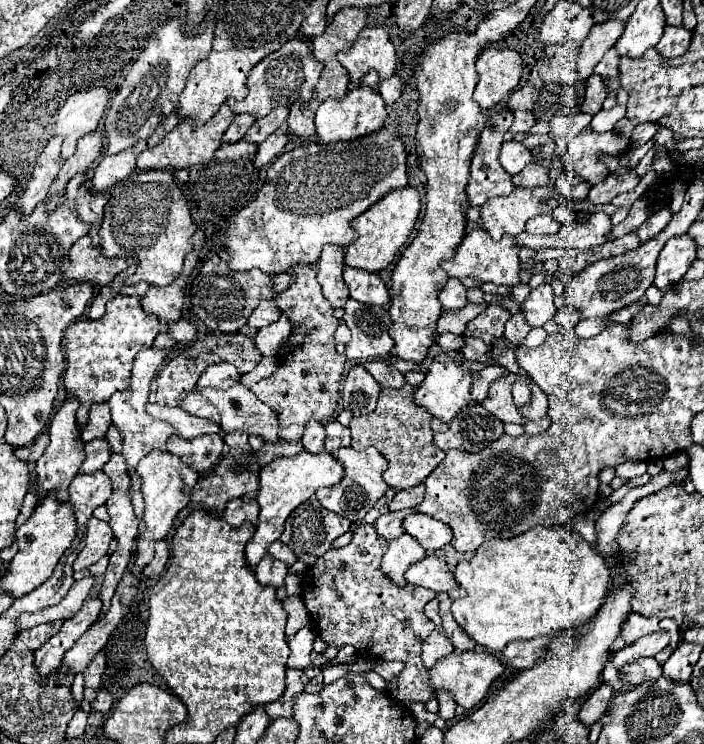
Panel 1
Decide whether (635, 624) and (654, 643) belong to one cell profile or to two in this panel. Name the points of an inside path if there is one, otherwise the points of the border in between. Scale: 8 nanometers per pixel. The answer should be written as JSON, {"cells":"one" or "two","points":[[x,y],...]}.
{"cells":"two","points":[[611,654],[621,651],[624,647],[639,641],[646,635],[654,634],[661,628]]}

